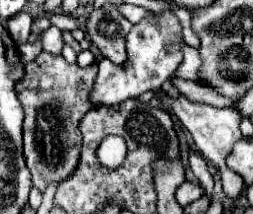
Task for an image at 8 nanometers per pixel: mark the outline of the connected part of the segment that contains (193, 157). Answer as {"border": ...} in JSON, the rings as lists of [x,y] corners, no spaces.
{"border":[[[190,148],[190,152],[188,152],[190,156],[188,156],[188,162],[190,162],[190,170],[194,172],[194,176],[200,180],[200,184],[204,186],[204,190],[206,190],[206,194],[212,194],[212,188],[214,188],[214,180],[212,180],[212,176],[210,176],[210,172],[208,172],[208,168],[206,168],[206,160],[204,158],[200,158],[200,154],[196,154],[192,148]]]}

